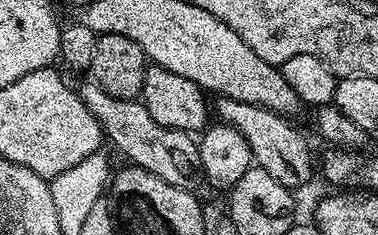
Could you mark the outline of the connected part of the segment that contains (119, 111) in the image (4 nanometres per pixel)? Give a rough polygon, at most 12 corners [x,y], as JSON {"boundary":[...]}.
{"boundary":[[78,93],[128,164],[189,192],[203,179],[198,142],[157,125],[142,101]]}

